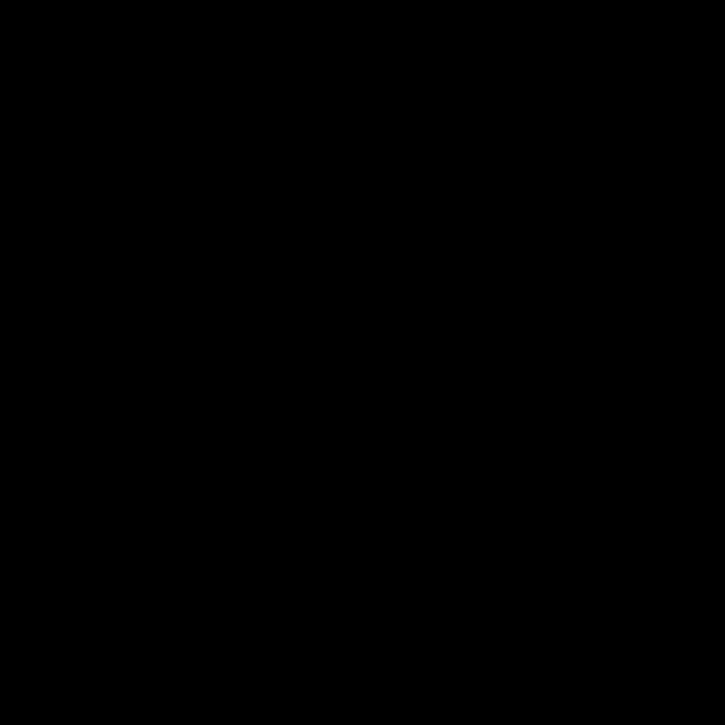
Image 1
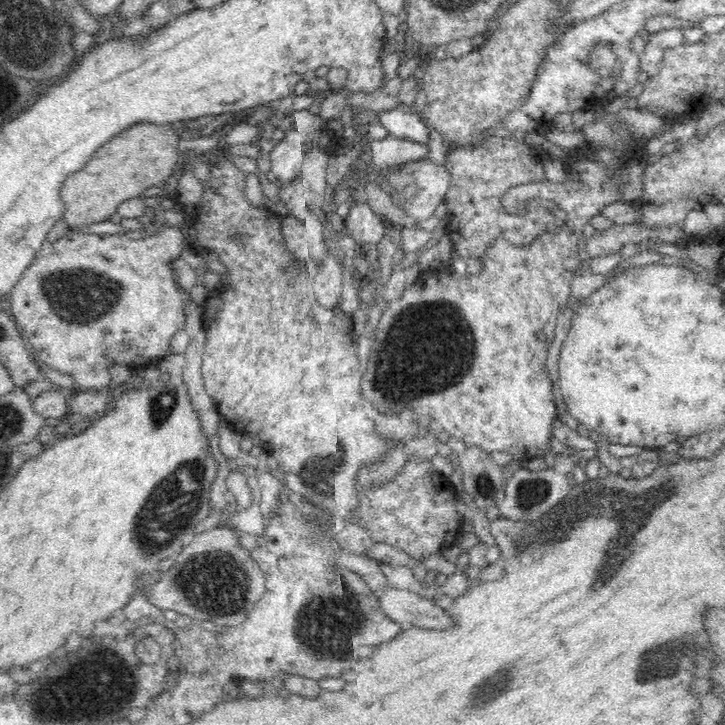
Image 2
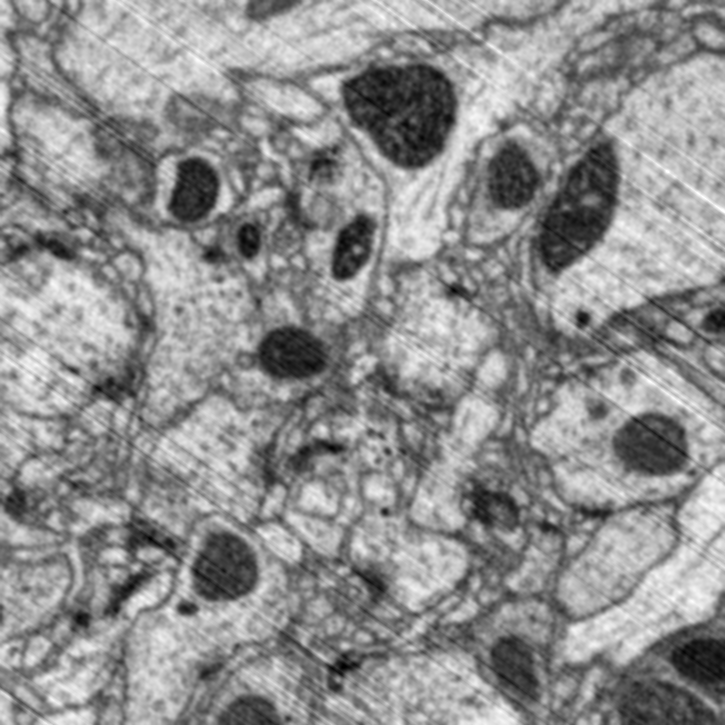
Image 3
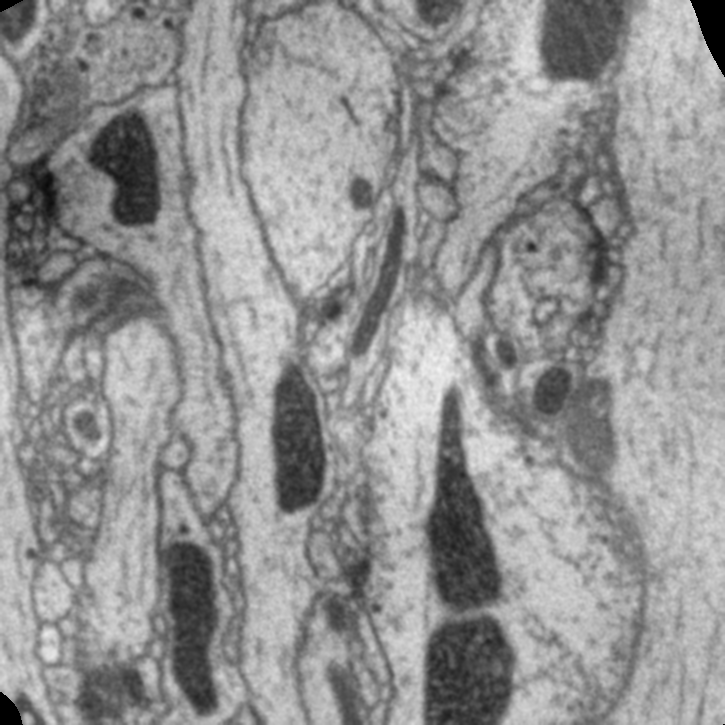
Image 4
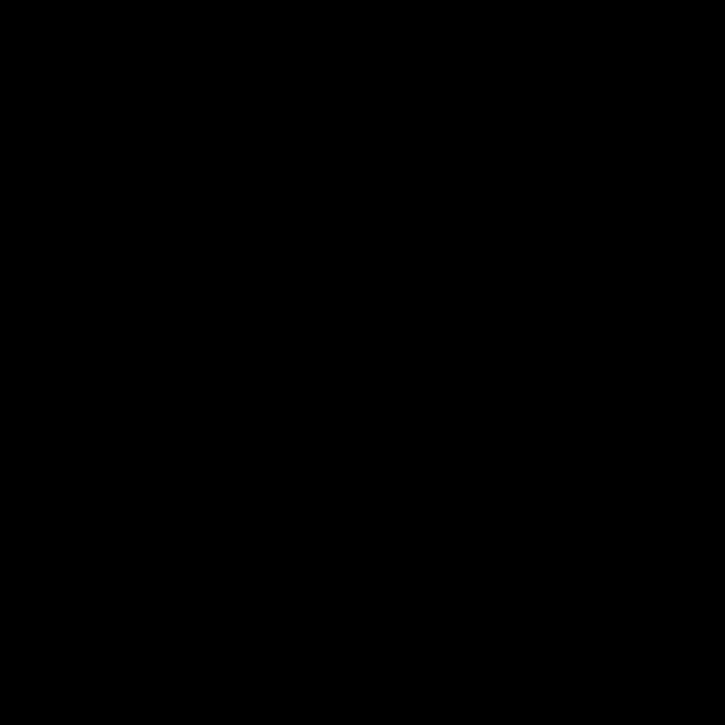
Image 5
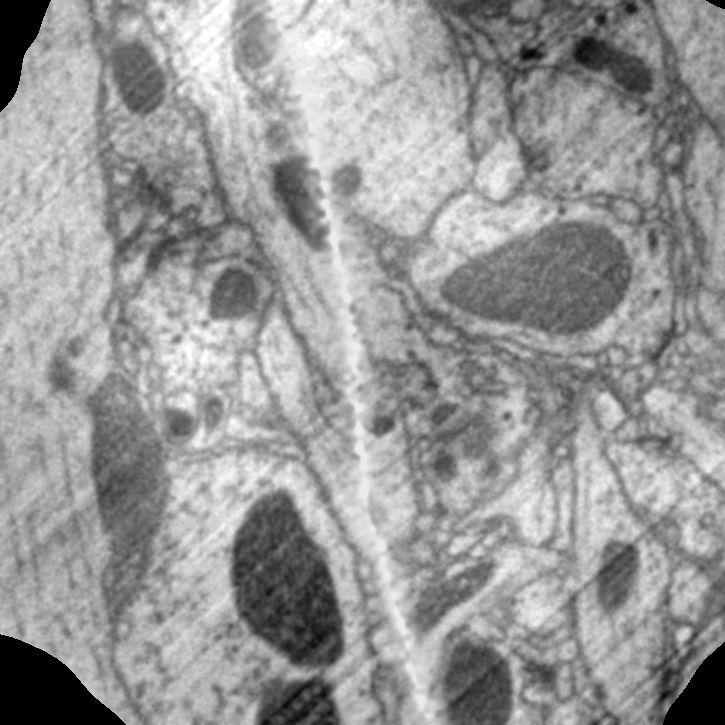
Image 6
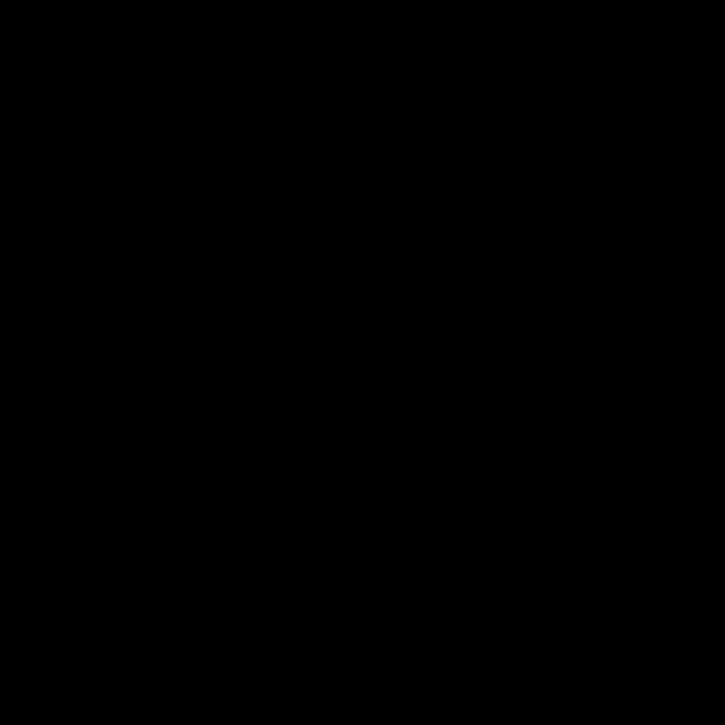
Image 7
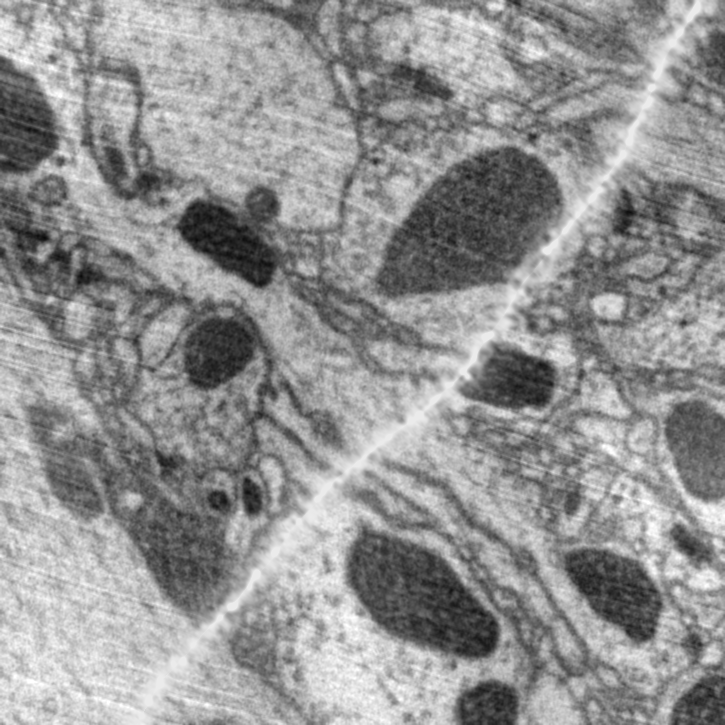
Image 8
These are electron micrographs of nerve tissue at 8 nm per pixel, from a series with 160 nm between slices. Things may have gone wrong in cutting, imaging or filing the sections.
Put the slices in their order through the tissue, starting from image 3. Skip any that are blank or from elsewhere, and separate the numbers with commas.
3, 2, 8, 6, 4

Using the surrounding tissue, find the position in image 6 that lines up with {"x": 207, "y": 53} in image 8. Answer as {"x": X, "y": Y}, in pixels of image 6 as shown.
{"x": 371, "y": 12}

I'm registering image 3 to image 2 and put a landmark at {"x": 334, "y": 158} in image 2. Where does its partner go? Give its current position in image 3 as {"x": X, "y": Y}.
{"x": 389, "y": 553}

